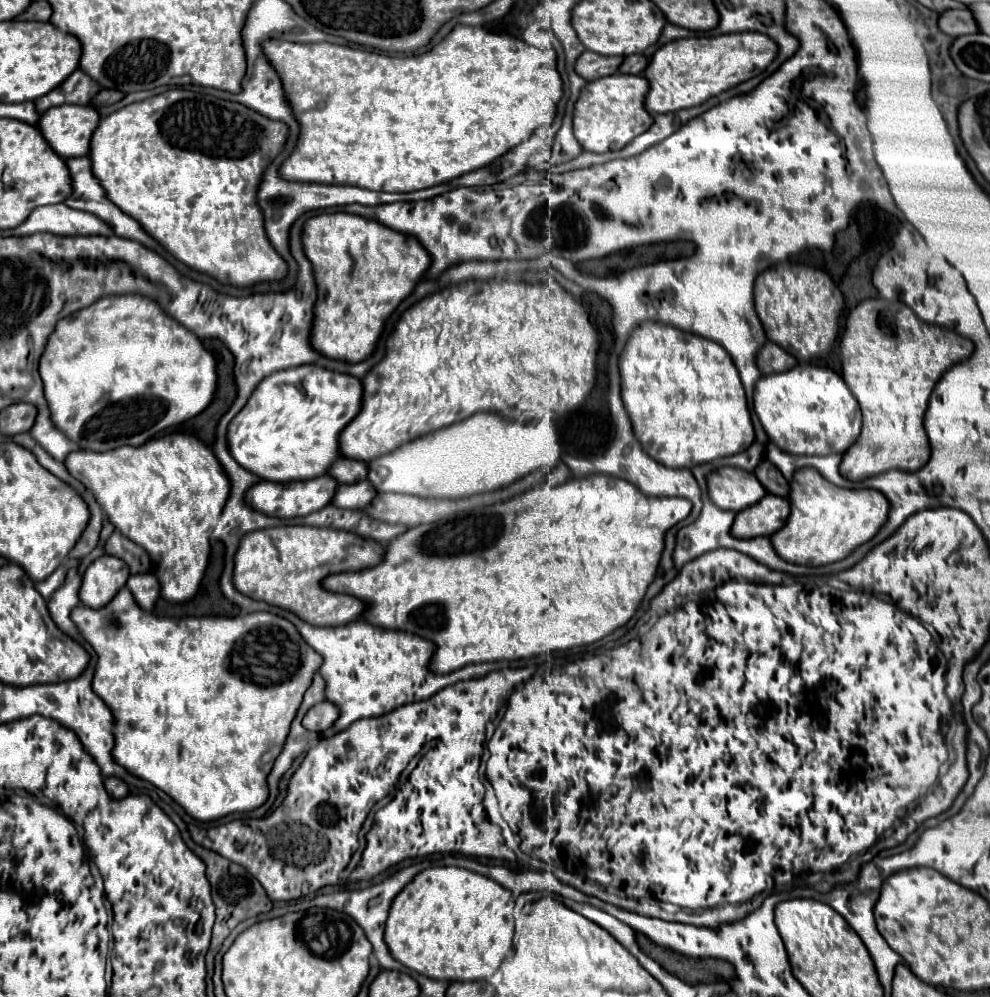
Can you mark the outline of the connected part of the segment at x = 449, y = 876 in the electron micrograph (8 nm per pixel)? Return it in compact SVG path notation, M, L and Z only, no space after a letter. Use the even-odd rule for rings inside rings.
M461 867L421 871L393 901L385 943L399 963L429 979L485 981L513 947L513 895L489 877Z

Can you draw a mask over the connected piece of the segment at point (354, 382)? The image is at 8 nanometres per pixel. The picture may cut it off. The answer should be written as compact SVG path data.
M301 365L265 377L243 411L229 425L231 455L241 467L267 481L305 481L321 477L341 457L339 435L359 415L361 379L319 365Z

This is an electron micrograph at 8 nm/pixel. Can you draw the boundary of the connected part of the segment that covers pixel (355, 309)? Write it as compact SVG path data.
M323 213L311 217L303 229L303 249L307 259L313 263L317 281L317 303L311 343L325 357L343 359L349 363L359 363L371 357L389 315L415 289L417 281L427 273L431 263L429 251L425 251L425 247L413 235L403 235L381 225L379 221L351 213Z

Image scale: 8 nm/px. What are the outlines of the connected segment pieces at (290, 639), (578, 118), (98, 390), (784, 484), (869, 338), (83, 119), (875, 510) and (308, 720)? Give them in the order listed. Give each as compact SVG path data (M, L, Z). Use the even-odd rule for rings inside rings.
M123 587L115 599L103 607L103 609L89 609L89 607L77 607L71 613L71 619L77 623L79 631L83 637L93 645L93 649L99 655L97 661L97 671L93 677L93 691L109 705L109 709L115 715L115 749L113 757L119 765L123 765L129 773L153 783L155 787L163 789L167 795L171 795L191 817L199 821L213 821L219 817L225 817L229 813L237 811L253 811L261 807L267 797L269 797L269 787L267 787L267 775L273 769L275 759L283 751L285 739L291 729L291 721L295 719L299 705L303 701L303 695L307 687L313 681L313 675L323 663L323 657L301 639L297 627L273 613L259 611L259 613L249 613L249 615L239 615L239 617L185 617L185 619L159 619L151 613L145 613L137 601L133 599L133 593Z
M615 73L587 83L581 91L579 101L575 103L575 137L585 151L607 153L623 149L637 135L645 133L653 125L653 115L645 109L645 95L649 91L649 81L643 75L625 75Z
M143 295L103 297L61 319L49 337L39 363L51 419L81 449L111 451L123 445L143 445L159 431L199 415L217 389L217 363L203 343L181 323L167 317L159 303Z
M767 459L759 463L759 467L755 469L755 475L761 481L761 485L767 489L767 493L779 495L779 497L787 497L789 495L789 481Z
M887 299L861 301L845 321L841 363L843 379L863 411L863 431L843 455L841 475L849 481L863 481L889 469L919 471L931 455L923 427L929 395L941 375L961 359L969 359L973 351L971 339L917 319L905 303Z
M59 105L43 113L37 125L53 151L69 159L89 155L91 135L97 123L99 111L91 105Z
M805 467L791 481L791 515L783 529L771 535L775 551L797 565L829 565L845 559L877 533L889 515L889 501L877 489L843 489L829 483L817 469Z
M323 701L307 711L307 715L303 719L303 727L307 727L309 731L321 733L321 731L329 729L337 719L339 719L339 707L331 701Z

